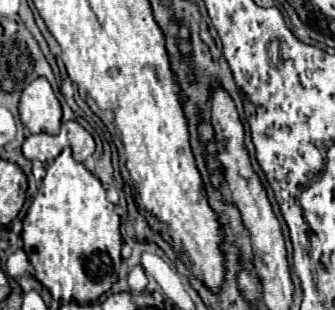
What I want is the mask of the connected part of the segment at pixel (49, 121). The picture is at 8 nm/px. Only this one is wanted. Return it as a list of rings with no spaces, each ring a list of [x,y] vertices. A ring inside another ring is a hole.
[[[44,77],[32,81],[20,95],[20,121],[30,133],[56,135],[60,131],[62,109],[50,83]]]

